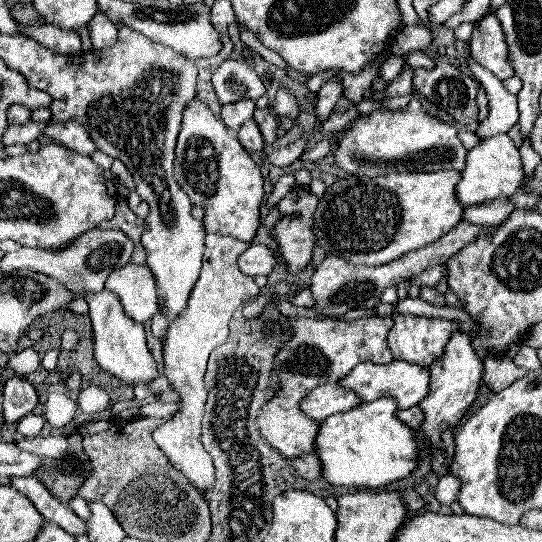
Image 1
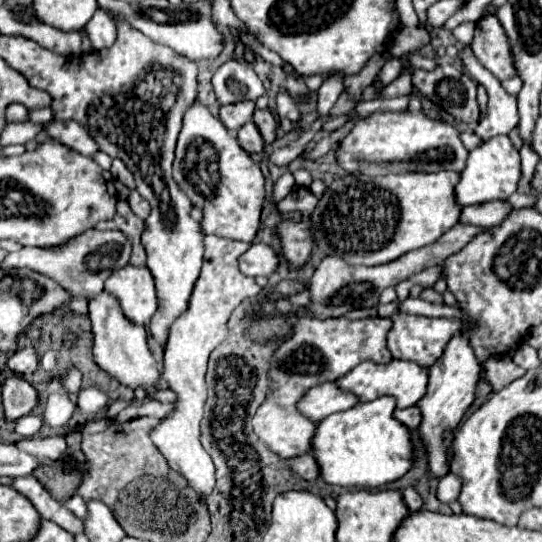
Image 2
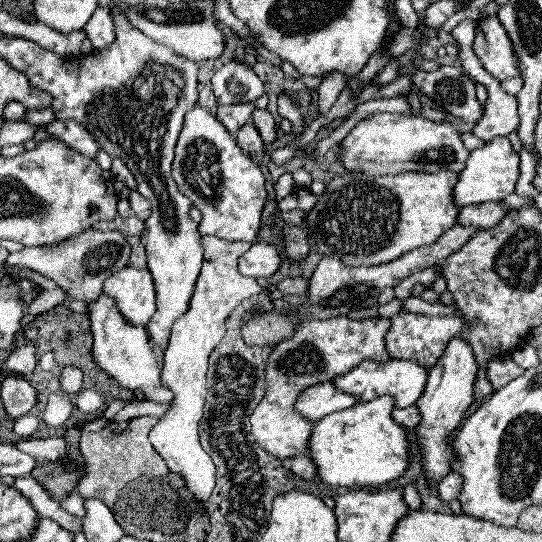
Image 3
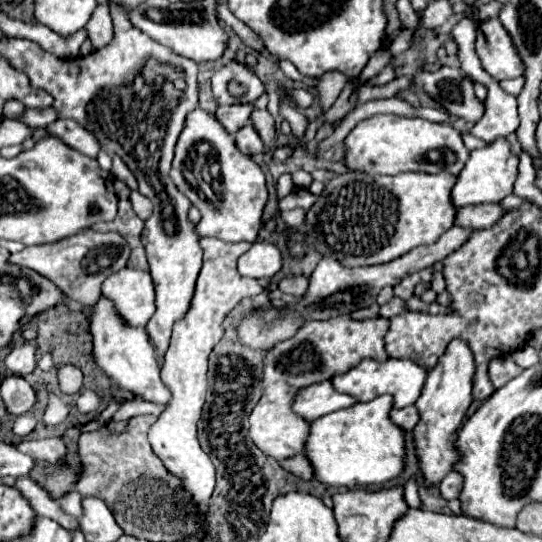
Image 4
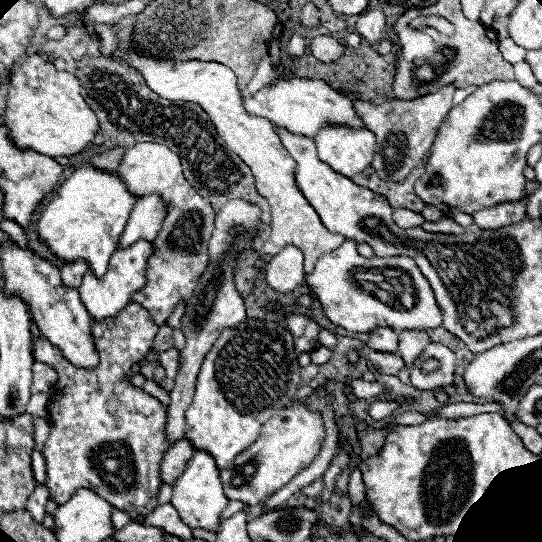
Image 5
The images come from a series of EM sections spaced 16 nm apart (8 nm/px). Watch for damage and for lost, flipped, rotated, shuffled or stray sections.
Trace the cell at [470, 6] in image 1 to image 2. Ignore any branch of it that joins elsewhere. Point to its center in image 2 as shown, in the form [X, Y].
[473, 11]

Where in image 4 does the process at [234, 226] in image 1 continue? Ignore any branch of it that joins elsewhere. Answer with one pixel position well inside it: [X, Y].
[244, 194]

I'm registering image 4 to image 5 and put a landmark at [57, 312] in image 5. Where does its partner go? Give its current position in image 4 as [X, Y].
[444, 404]

